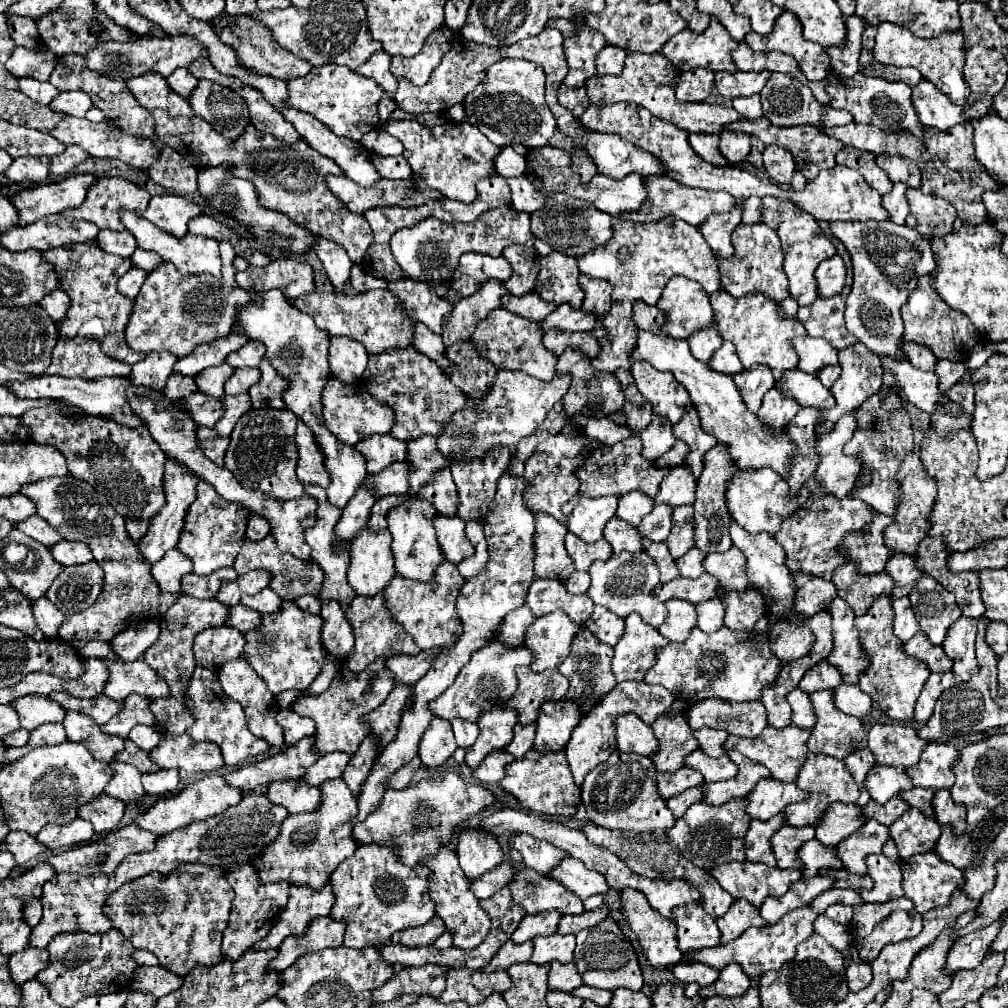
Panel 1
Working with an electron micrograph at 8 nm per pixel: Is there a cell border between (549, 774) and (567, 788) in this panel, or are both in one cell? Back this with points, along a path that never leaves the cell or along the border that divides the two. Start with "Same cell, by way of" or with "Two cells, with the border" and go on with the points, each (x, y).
Same cell, by way of (558, 782)

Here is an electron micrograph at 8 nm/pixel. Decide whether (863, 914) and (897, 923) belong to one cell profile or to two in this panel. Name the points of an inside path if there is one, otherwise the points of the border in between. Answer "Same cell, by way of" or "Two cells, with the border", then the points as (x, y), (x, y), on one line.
Two cells, with the border (858, 942), (869, 936), (870, 932), (873, 932), (873, 929), (883, 919), (889, 918), (889, 915), (892, 915), (895, 911), (914, 911)

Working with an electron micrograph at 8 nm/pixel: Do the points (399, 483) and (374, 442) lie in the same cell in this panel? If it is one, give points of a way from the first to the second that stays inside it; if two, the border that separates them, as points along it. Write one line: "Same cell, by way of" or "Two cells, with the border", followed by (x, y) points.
Two cells, with the border (368, 474), (377, 474), (378, 472), (385, 470), (385, 467), (389, 467), (389, 465), (392, 465), (393, 463), (407, 460)

